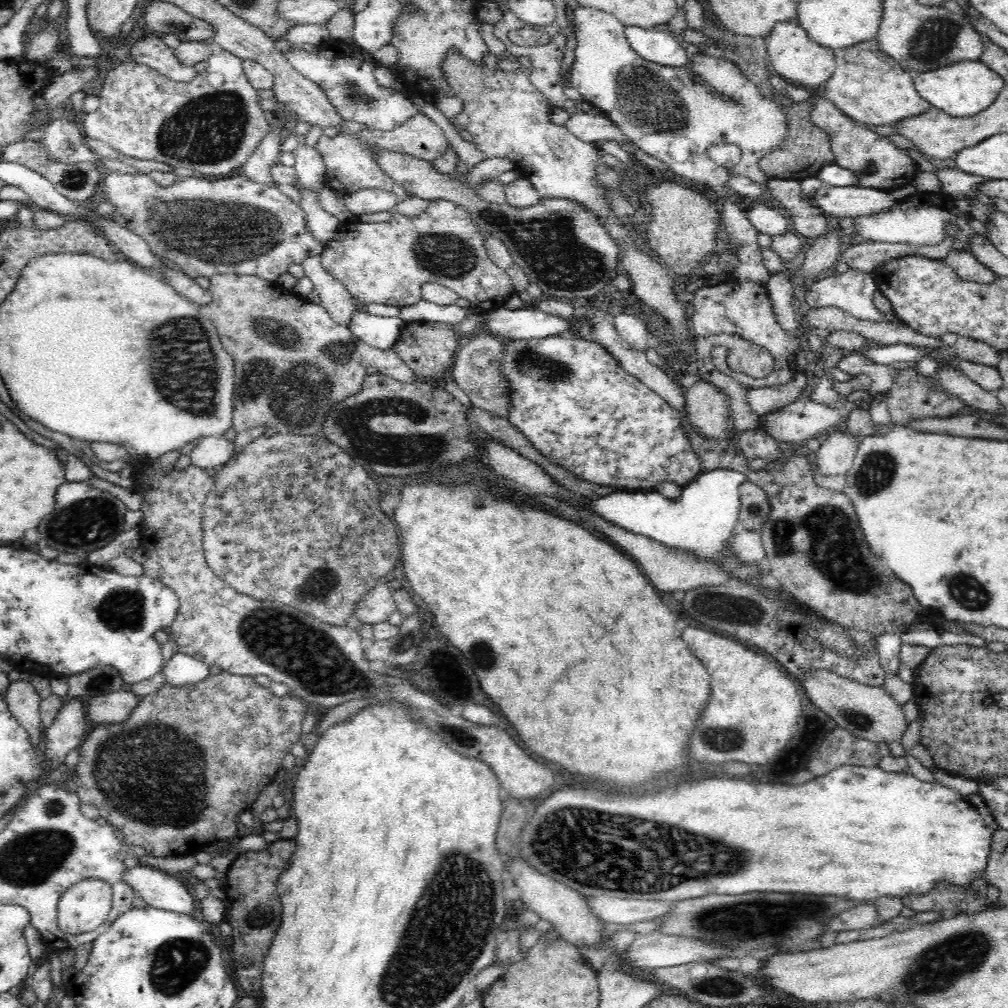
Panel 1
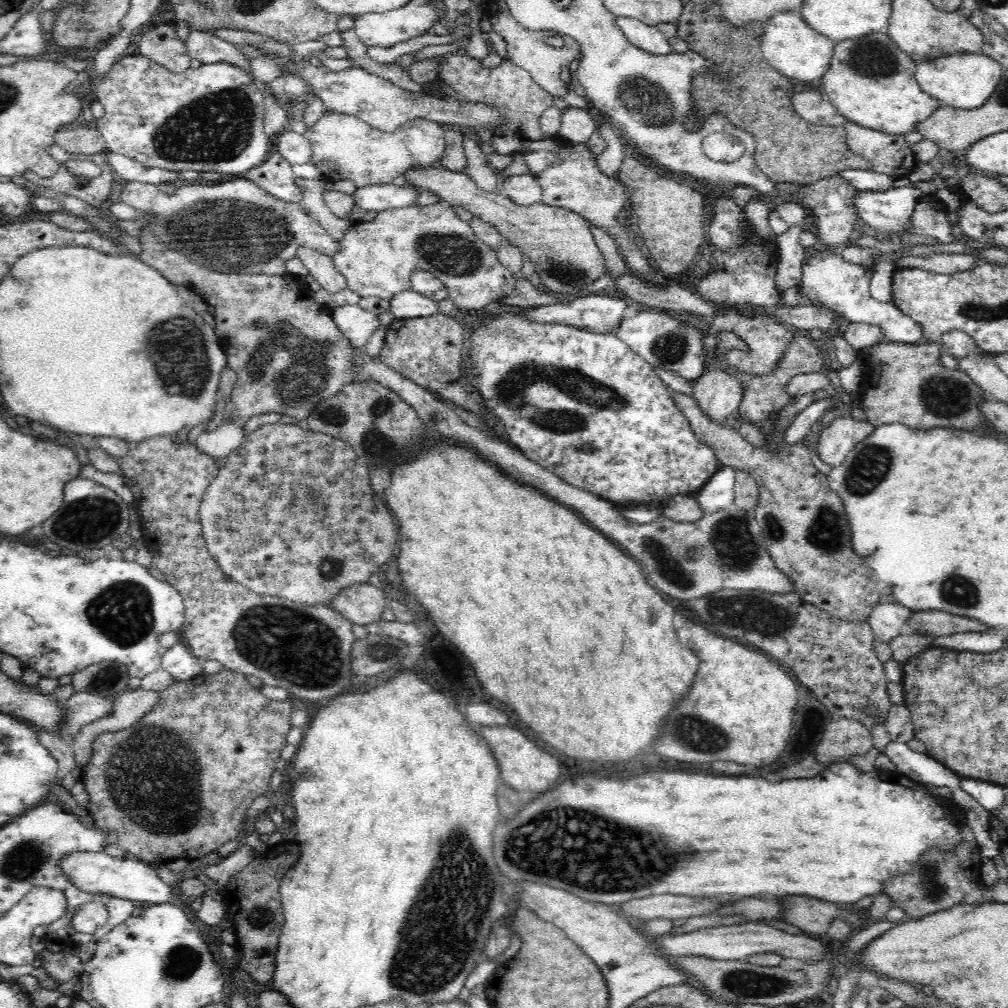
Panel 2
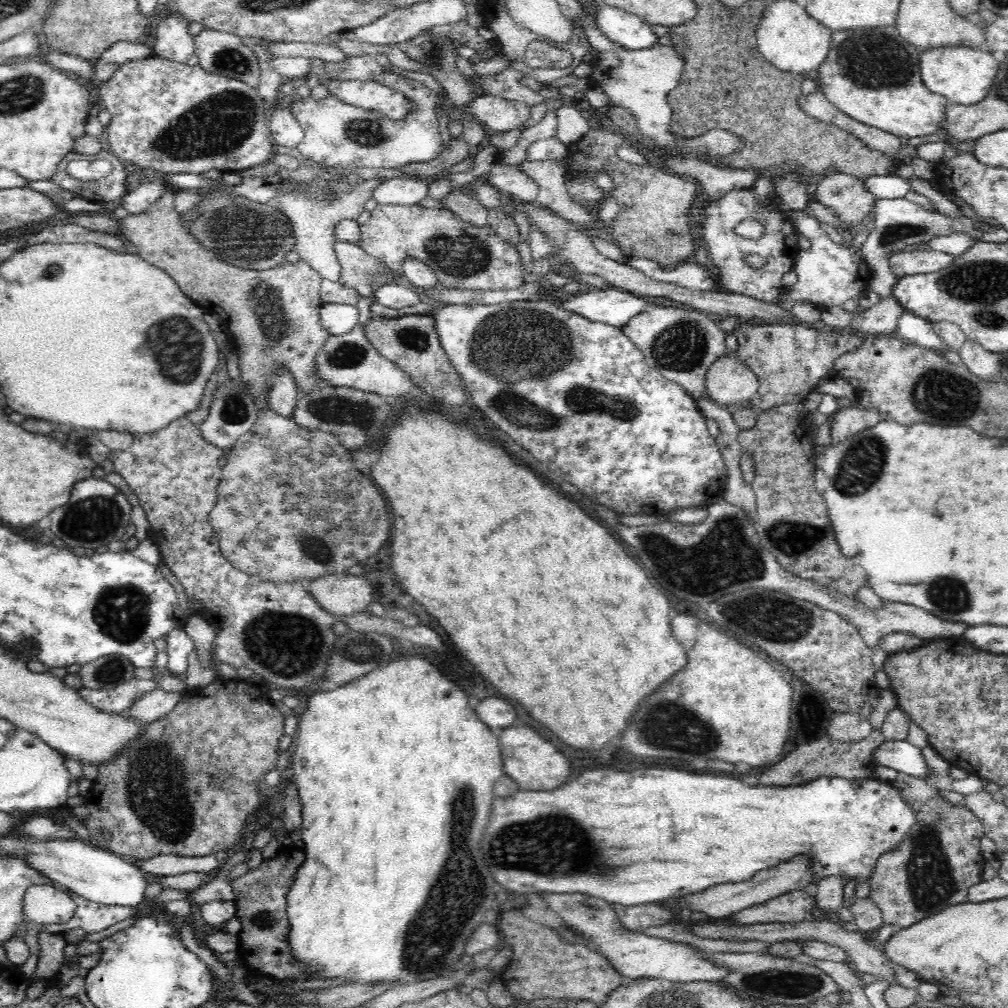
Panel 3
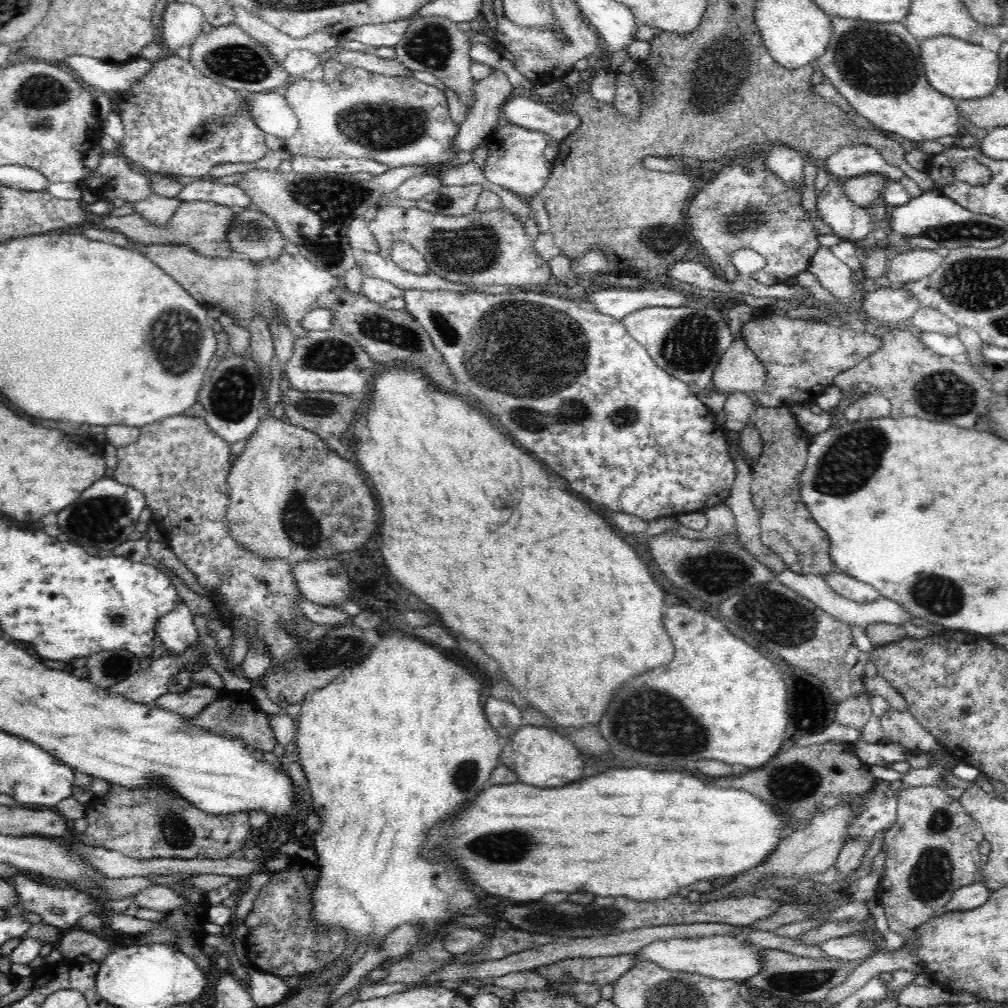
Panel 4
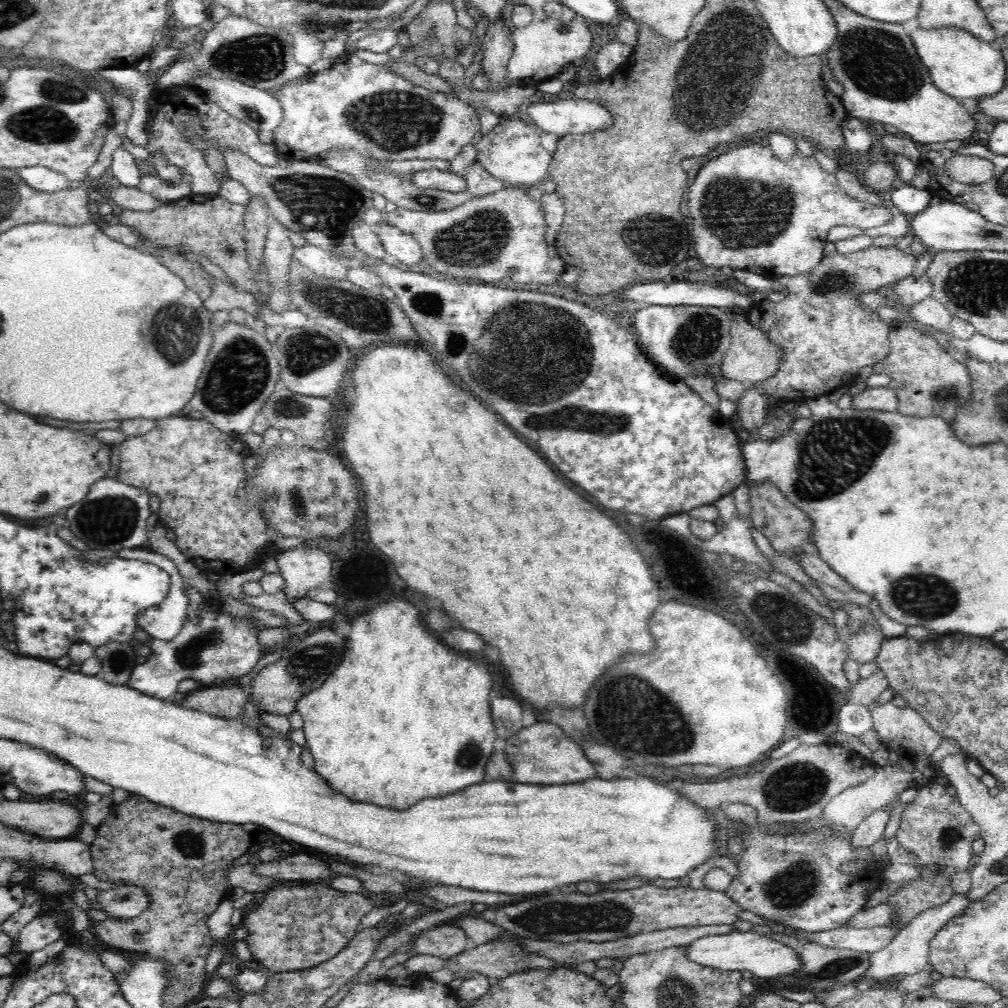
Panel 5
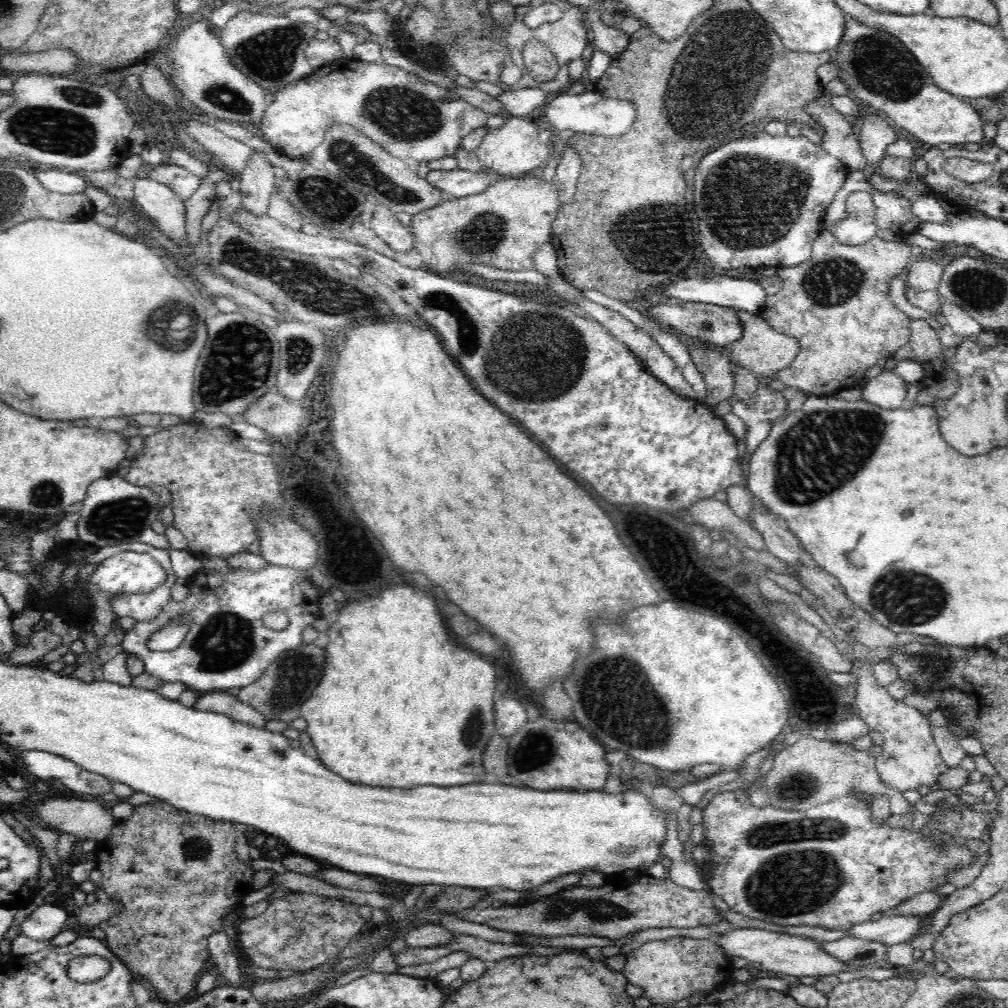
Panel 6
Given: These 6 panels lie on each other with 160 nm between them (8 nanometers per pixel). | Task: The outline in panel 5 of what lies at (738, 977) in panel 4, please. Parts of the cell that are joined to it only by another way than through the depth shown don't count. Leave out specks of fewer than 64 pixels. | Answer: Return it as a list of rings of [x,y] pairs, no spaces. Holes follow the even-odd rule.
[[[752,930],[725,935],[703,936],[682,947],[684,947],[684,953],[690,961],[702,966],[735,974],[748,971],[752,973],[752,976],[768,980],[774,976],[792,974],[800,968],[800,957],[796,955],[796,949],[792,949],[792,947],[780,943],[780,941],[774,941],[770,937],[760,935],[760,933],[754,933]]]

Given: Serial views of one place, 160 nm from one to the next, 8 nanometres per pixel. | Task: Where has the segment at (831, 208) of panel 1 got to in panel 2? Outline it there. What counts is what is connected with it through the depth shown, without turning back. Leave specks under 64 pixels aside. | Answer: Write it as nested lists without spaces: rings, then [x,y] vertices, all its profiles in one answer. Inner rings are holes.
[[[912,183],[908,186],[892,186],[888,190],[856,190],[853,204],[859,222],[864,223],[868,230],[878,237],[889,238],[889,234],[910,228],[908,220],[922,194],[922,191]]]

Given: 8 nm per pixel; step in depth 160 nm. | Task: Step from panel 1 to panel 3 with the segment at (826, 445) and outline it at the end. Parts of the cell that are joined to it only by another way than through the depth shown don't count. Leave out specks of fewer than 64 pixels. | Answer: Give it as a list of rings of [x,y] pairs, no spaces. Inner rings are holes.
[[[857,404],[840,408],[830,418],[829,446],[839,445],[847,438],[876,426],[881,420],[876,409],[866,409]]]

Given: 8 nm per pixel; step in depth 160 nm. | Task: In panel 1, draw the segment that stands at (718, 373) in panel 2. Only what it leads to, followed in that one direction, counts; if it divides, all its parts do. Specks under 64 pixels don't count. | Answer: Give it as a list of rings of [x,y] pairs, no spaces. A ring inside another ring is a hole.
[[[699,380],[684,391],[683,428],[686,436],[692,433],[704,439],[720,439],[728,426],[728,398],[708,381]]]

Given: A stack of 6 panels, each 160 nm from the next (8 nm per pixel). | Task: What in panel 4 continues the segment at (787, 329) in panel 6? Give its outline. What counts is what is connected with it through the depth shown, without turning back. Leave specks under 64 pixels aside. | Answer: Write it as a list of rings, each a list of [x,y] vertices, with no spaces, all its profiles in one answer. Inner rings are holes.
[[[913,248],[913,250],[892,252],[884,282],[904,284],[920,280],[920,278],[932,274],[932,271],[935,271],[942,264],[944,258],[930,249]],[[778,306],[766,308],[760,318],[756,317],[741,326],[741,338],[746,341],[748,349],[752,350],[752,353],[758,357],[766,369],[764,386],[755,392],[758,403],[763,407],[792,407],[813,404],[822,390],[833,384],[836,374],[856,366],[882,347],[880,337],[870,332],[856,333],[844,324],[842,327],[829,326],[824,323],[806,321],[806,319],[788,318],[784,314],[785,311]]]

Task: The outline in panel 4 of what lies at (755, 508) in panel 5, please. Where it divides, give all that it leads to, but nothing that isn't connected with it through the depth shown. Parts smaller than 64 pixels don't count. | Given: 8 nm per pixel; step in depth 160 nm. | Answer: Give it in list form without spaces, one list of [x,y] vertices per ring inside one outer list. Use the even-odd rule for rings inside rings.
[[[788,406],[756,408],[752,425],[758,429],[762,441],[760,458],[751,465],[752,496],[755,508],[760,513],[761,542],[768,550],[772,550],[787,566],[797,574],[820,576],[824,579],[839,573],[830,557],[830,540],[825,530],[812,518],[808,505],[801,499],[801,474],[804,472],[809,455],[809,444],[812,435],[805,431],[796,420],[796,415]]]

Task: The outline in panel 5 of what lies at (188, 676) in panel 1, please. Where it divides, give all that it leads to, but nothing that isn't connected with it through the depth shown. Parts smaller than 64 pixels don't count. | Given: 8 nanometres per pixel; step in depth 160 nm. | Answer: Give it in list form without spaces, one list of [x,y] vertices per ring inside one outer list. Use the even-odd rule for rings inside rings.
[[[124,548],[124,550],[120,550],[118,554],[119,558],[130,559],[130,560],[140,560],[142,562],[150,562],[156,566],[160,566],[162,570],[168,572],[168,575],[171,577],[171,590],[169,595],[160,603],[160,606],[156,606],[156,608],[150,608],[150,610],[146,610],[146,612],[142,612],[140,616],[138,616],[138,627],[144,629],[150,636],[154,639],[163,640],[163,641],[171,641],[173,638],[176,638],[176,635],[180,634],[180,631],[184,629],[184,624],[188,622],[187,610],[188,610],[188,595],[183,584],[182,576],[178,571],[178,568],[174,565],[174,562],[167,558],[166,556],[162,556],[162,554],[157,554],[152,550],[148,550],[148,548],[134,548],[128,549]]]

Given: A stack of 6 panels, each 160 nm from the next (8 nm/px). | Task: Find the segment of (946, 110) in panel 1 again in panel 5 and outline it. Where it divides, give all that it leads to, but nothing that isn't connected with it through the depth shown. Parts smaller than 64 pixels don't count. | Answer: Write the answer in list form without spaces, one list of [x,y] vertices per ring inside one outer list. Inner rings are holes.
[[[960,27],[918,29],[911,34],[920,61],[929,68],[937,88],[955,99],[978,99],[1002,90],[1006,81],[1006,62],[1000,50]]]

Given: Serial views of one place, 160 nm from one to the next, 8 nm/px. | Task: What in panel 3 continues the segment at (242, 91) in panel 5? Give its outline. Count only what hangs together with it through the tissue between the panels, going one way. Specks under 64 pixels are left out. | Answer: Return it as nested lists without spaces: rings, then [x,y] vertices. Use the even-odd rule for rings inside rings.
[[[276,108],[271,117],[270,136],[275,146],[298,149],[305,133],[288,109]]]

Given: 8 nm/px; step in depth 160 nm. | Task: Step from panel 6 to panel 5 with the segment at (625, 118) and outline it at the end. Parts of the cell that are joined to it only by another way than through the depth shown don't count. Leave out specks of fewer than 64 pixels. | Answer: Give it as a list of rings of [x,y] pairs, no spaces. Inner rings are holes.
[[[590,100],[533,101],[527,115],[540,132],[559,137],[584,135],[604,131],[612,127],[614,117],[604,106]]]

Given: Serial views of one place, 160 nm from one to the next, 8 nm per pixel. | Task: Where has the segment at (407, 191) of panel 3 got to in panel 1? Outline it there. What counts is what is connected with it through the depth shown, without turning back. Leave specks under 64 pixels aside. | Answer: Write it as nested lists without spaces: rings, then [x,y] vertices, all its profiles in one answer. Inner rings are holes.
[[[367,188],[344,194],[343,197],[346,209],[357,216],[393,210],[398,205],[398,198],[392,191]]]

